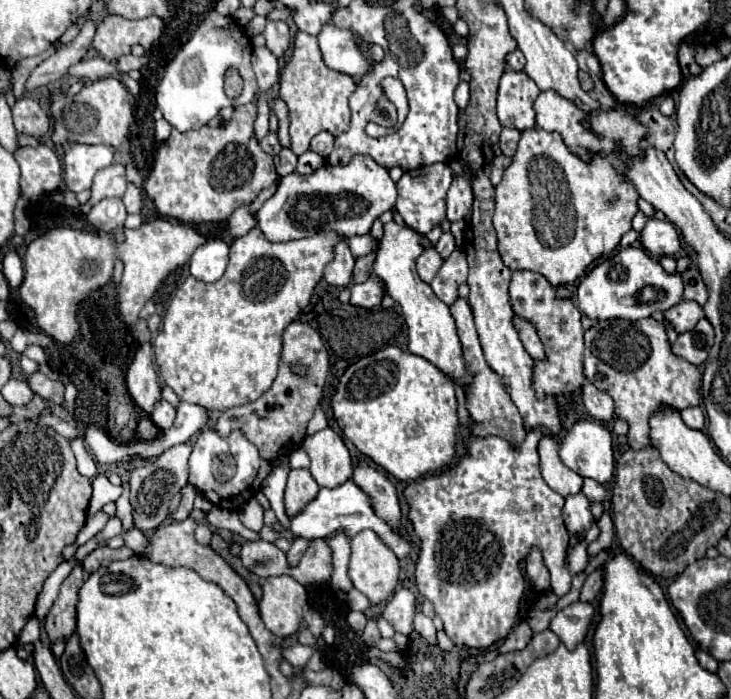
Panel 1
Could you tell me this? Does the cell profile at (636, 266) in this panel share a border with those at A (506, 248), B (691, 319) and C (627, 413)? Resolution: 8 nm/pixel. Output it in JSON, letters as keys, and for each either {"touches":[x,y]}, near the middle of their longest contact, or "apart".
{"A":{"touches":[596,262]},"B":{"touches":[671,307]},"C":{"touches":[626,318]}}

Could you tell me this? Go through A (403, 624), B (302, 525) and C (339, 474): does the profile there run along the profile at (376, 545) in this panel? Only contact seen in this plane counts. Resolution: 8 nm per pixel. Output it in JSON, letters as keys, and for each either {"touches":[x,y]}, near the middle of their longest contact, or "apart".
{"A":{"touches":[393,593]},"B":{"touches":[381,540]},"C":"apart"}

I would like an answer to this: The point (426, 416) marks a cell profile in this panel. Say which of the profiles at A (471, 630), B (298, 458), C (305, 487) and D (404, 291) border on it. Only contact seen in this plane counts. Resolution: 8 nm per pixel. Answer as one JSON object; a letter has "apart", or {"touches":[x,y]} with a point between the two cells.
{"A":{"touches":[429,475]},"B":"apart","C":"apart","D":{"touches":[430,362]}}

